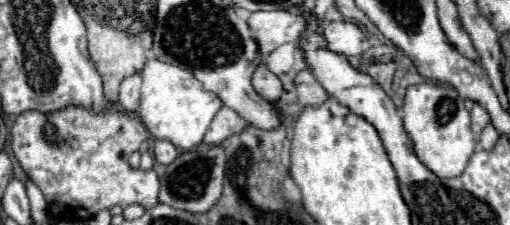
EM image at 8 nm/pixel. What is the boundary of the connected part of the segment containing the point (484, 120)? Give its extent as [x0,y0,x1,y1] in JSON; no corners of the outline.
[470,102,490,134]

